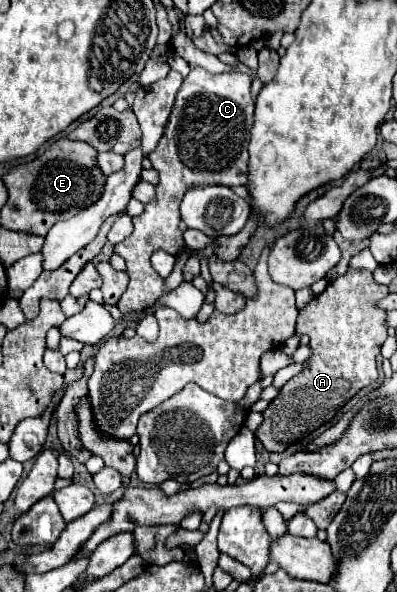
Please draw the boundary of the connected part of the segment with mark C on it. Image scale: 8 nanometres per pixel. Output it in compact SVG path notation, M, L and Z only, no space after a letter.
M192 67L188 77L184 79L176 103L172 107L170 119L164 129L164 137L156 145L152 153L148 153L148 159L152 161L152 167L158 171L160 181L156 185L156 197L144 205L144 213L134 217L134 231L130 237L126 237L122 243L116 245L116 253L124 257L126 261L126 271L130 275L130 281L126 291L118 301L118 309L128 315L128 313L142 313L150 309L160 297L164 297L166 291L166 279L154 271L150 265L150 255L156 249L164 249L166 253L176 255L178 251L184 249L183 232L178 229L180 223L180 211L178 205L188 189L198 183L220 183L226 187L236 187L236 185L248 185L248 143L250 143L250 129L254 125L254 99L250 97L250 83L252 79L244 73L238 71L228 71L228 73L208 73L202 67Z

